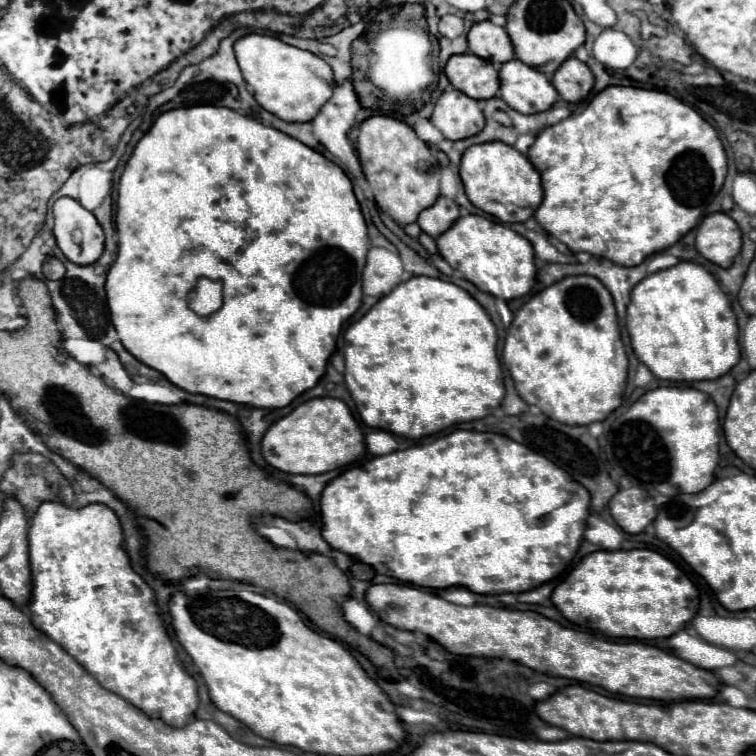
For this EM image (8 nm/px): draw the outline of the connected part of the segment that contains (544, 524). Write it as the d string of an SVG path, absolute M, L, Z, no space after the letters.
M453 431L449 435L437 437L427 445L415 445L403 451L393 451L389 455L367 459L343 471L339 477L331 479L321 493L321 535L337 551L347 553L367 565L377 573L395 577L399 581L413 583L427 589L445 589L445 587L465 587L473 593L523 593L535 589L553 577L557 577L573 559L585 529L585 519L589 515L589 493L579 485L567 471L551 463L547 457L531 451L529 447L497 433L477 433L477 431Z

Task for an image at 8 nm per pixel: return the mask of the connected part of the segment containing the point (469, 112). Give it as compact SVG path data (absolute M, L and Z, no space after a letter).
M449 89L439 97L431 115L431 123L443 133L445 139L451 141L473 137L485 127L485 119L477 101L457 89Z

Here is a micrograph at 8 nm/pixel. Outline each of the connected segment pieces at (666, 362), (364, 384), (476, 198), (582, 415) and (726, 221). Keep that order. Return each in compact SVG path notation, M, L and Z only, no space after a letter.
M681 261L671 269L653 273L639 281L631 291L631 303L627 305L627 331L637 359L663 381L711 381L727 375L733 365L739 363L739 329L735 313L715 277L697 263Z
M419 275L397 285L345 331L345 343L345 383L361 421L373 429L419 439L457 423L483 419L501 407L505 387L495 351L495 325L465 289L449 281Z
M501 141L469 147L461 157L459 173L469 201L501 223L525 223L533 217L539 201L543 199L541 181L535 167L527 161L525 155Z
M579 275L579 277L565 277L559 283L543 289L541 293L533 295L517 313L515 319L507 331L503 349L501 352L501 361L503 365L509 369L511 379L515 383L515 389L519 393L519 397L527 403L527 405L535 405L539 407L547 417L551 417L553 421L563 421L565 425L591 425L595 421L605 421L619 405L621 405L621 395L625 391L625 381L627 381L627 355L625 355L625 347L619 335L619 325L617 325L617 315L615 315L615 305L613 305L613 297L611 293L603 287L603 283L595 277L589 275Z
M725 213L707 215L697 227L695 249L711 263L727 269L741 251L741 231Z

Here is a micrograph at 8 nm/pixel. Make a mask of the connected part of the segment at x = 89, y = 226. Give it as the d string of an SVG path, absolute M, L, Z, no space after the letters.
M71 197L53 205L55 239L63 255L75 265L91 265L103 255L103 229L95 215Z

